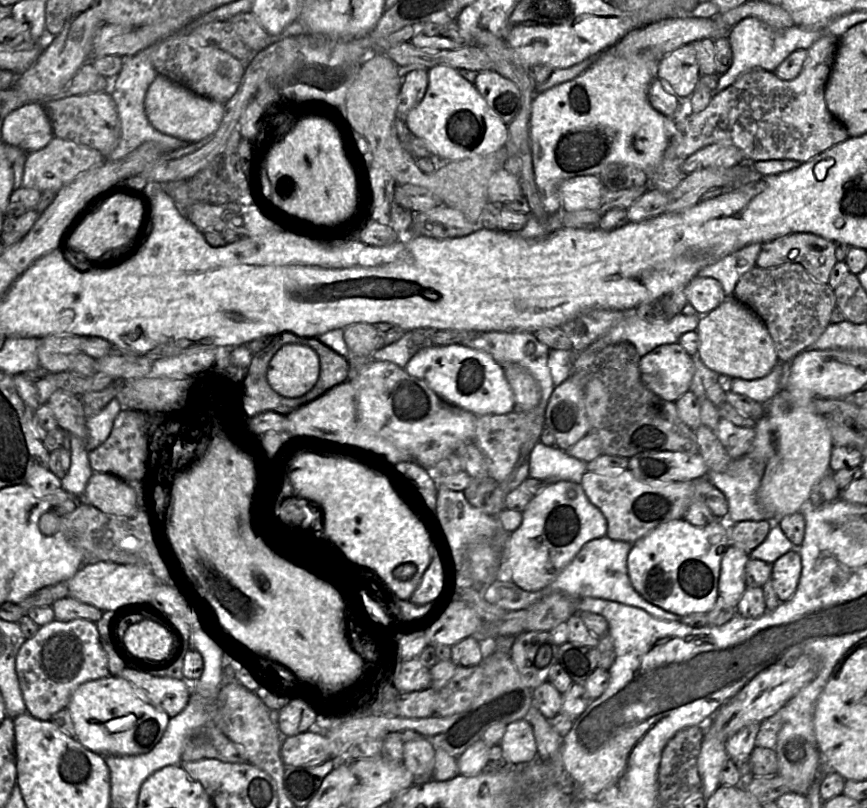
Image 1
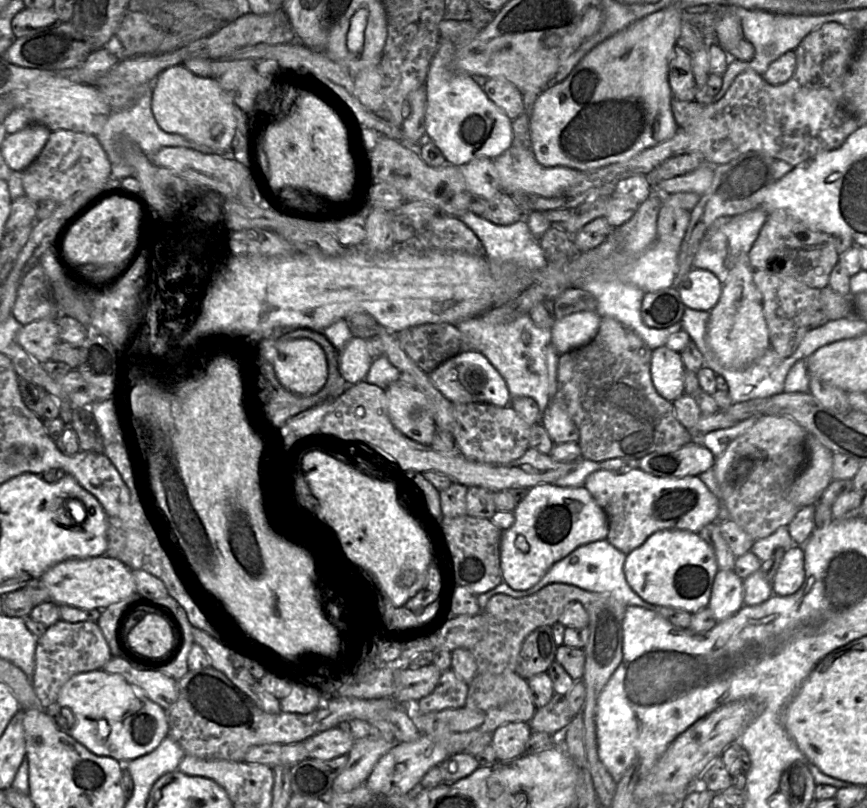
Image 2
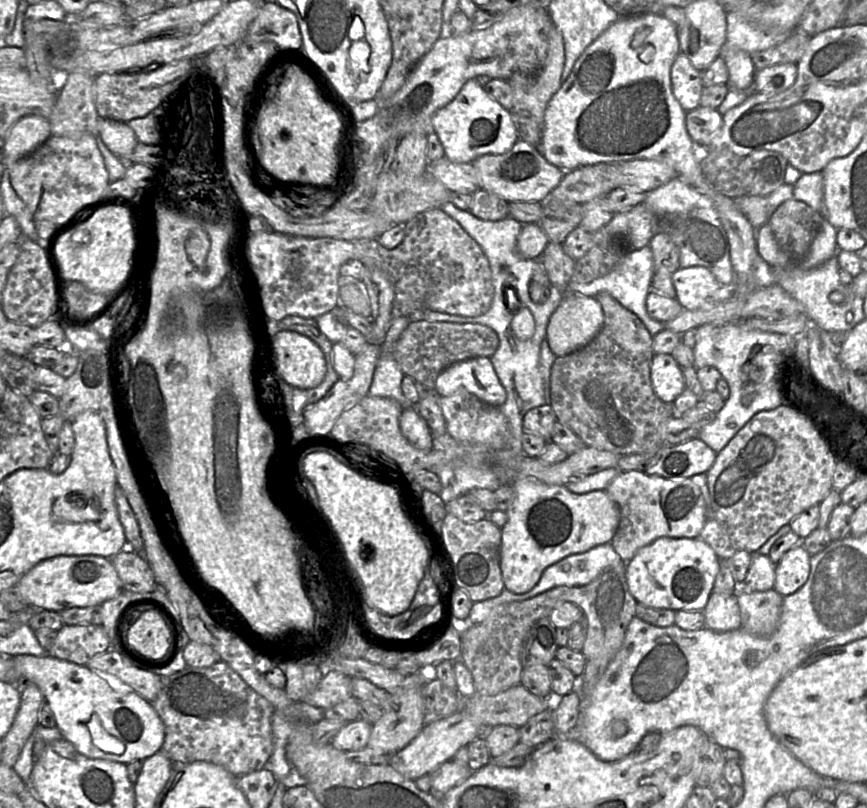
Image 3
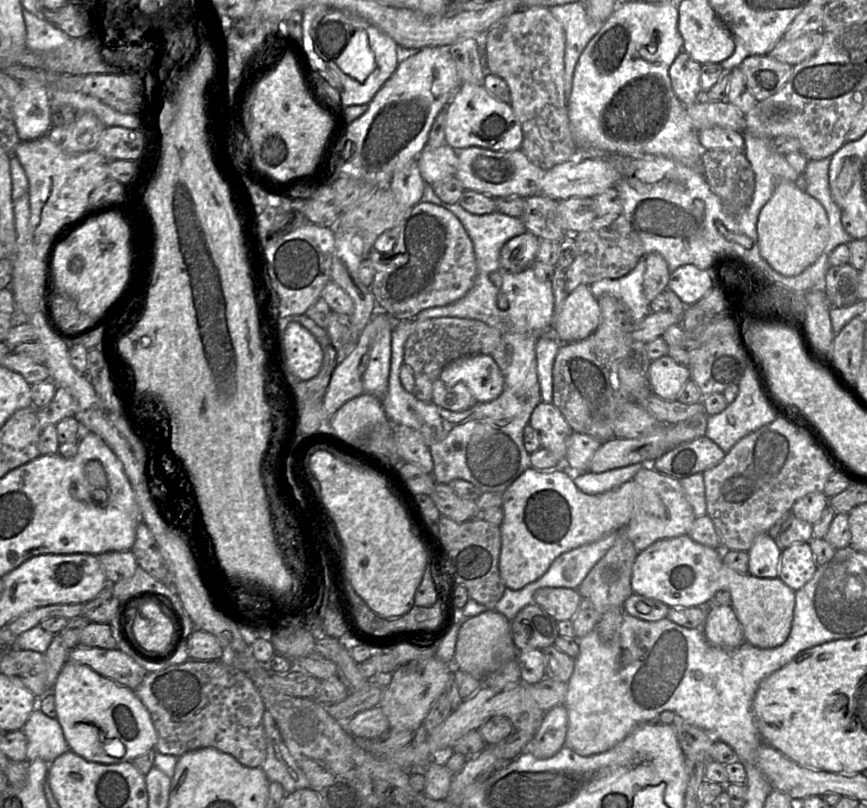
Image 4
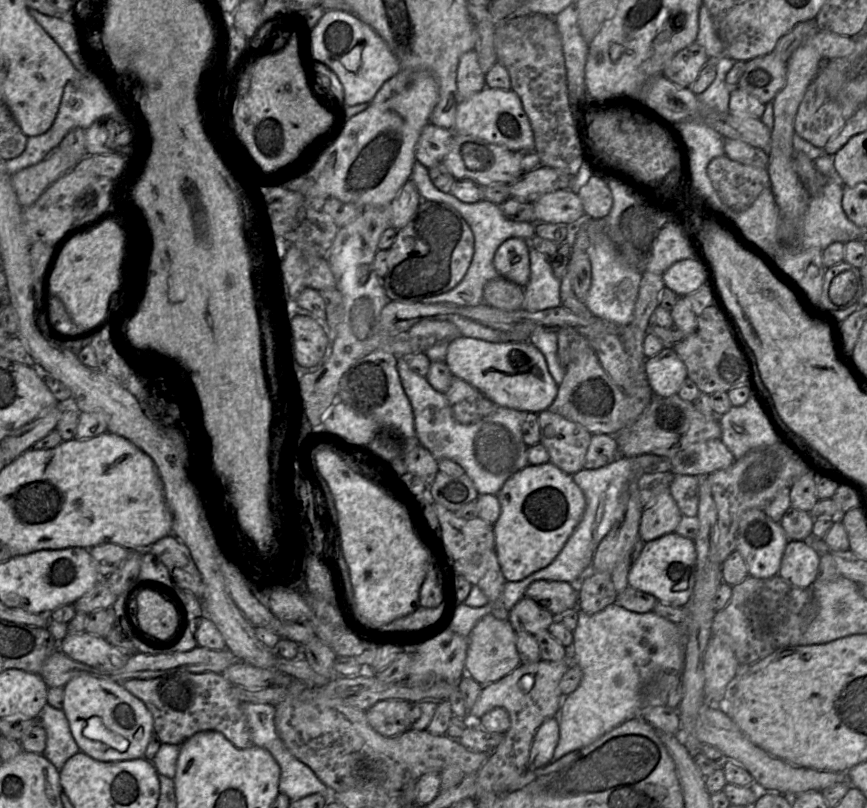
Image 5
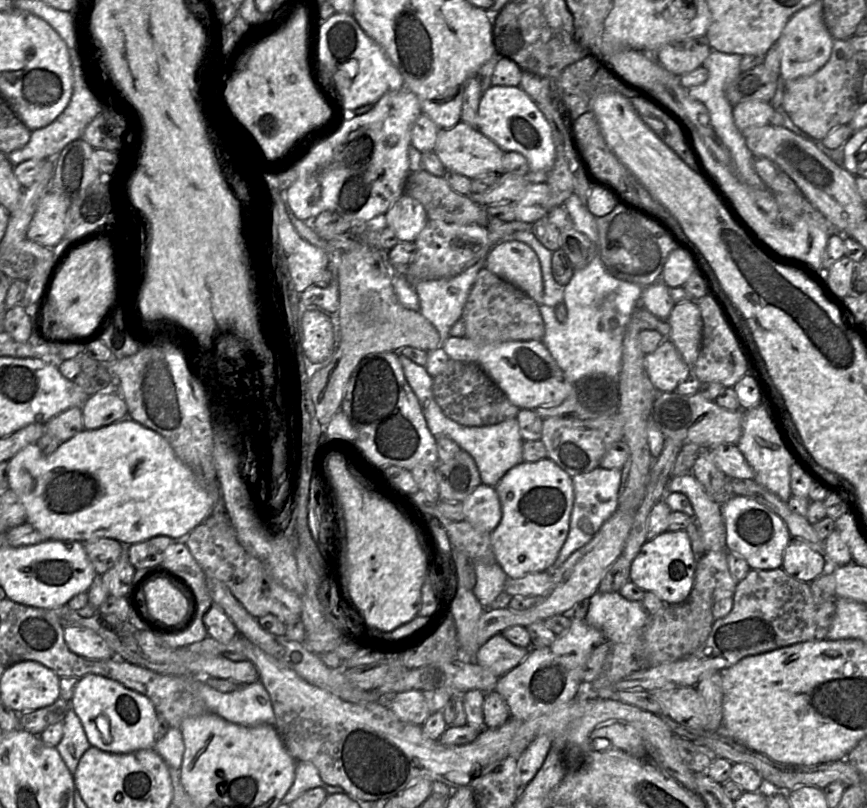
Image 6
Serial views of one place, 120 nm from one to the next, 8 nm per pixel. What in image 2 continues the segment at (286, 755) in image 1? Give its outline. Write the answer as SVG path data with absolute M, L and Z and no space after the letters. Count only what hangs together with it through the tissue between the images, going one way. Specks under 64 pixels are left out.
M334 727L317 733L305 740L305 746L309 753L309 758L329 760L344 754L348 754L354 745L353 737Z

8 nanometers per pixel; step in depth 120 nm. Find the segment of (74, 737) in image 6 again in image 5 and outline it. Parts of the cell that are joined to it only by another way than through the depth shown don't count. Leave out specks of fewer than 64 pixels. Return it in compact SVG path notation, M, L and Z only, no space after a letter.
M45 704L37 717L37 723L46 731L46 745L42 754L61 770L65 762L80 751L64 712Z

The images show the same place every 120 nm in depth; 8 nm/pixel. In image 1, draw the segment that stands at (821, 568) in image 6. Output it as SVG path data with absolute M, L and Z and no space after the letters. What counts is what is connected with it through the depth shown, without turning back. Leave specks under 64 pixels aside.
M798 548L791 549L771 565L771 579L779 602L786 602L794 595L801 568Z

